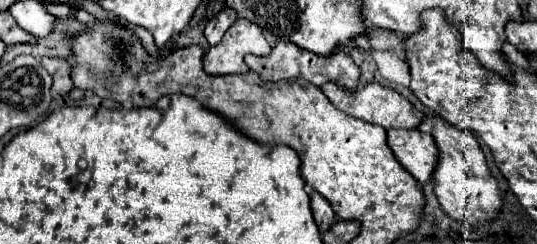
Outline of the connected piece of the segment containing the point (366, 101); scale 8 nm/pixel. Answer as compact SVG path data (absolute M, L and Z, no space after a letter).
M370 82L370 84L366 84L366 88L356 90L356 92L342 92L342 88L338 88L338 84L324 84L324 86L322 86L322 92L330 98L330 102L332 102L338 110L342 110L342 112L346 112L346 114L350 114L350 116L354 116L354 118L360 118L360 120L364 120L364 122L378 124L378 126L382 126L382 128L386 128L386 130L388 130L388 128L414 130L414 128L418 128L418 124L420 124L420 118L414 114L412 104L410 104L404 96L400 96L396 90L386 88L386 86L380 86L380 84L376 84L376 82Z

